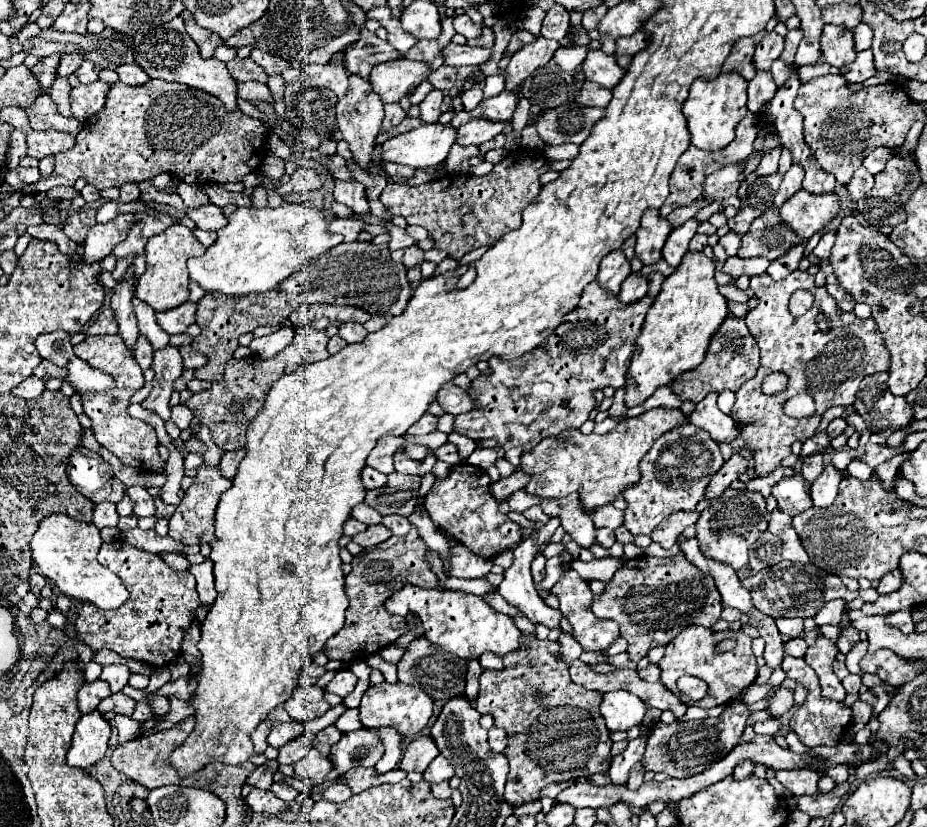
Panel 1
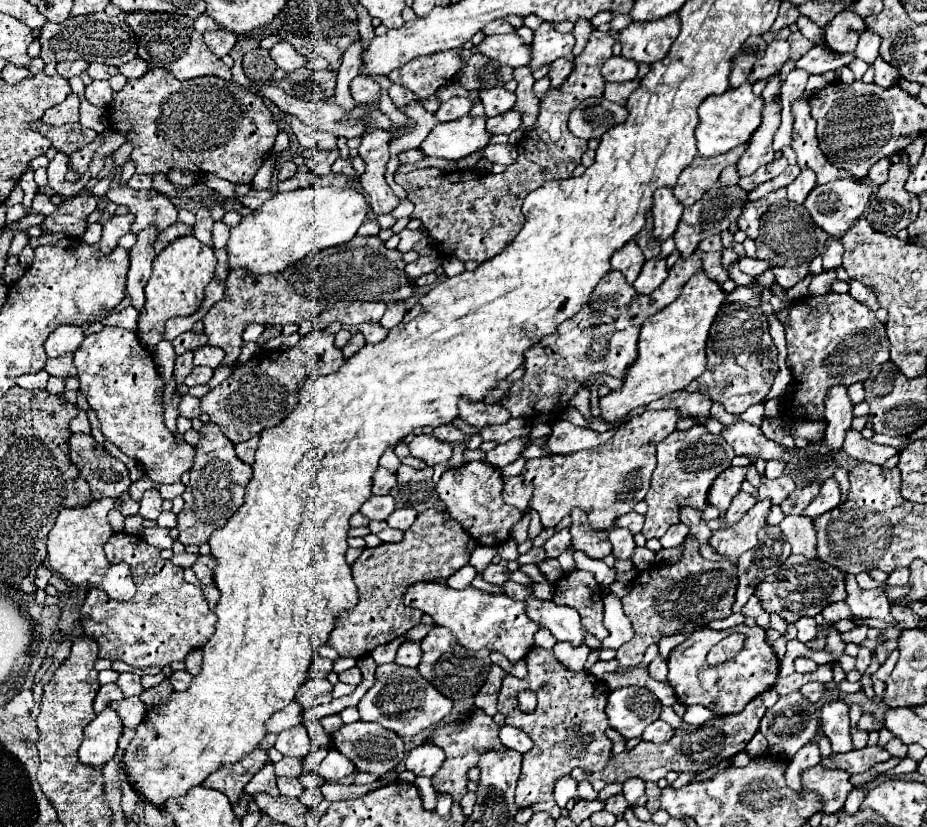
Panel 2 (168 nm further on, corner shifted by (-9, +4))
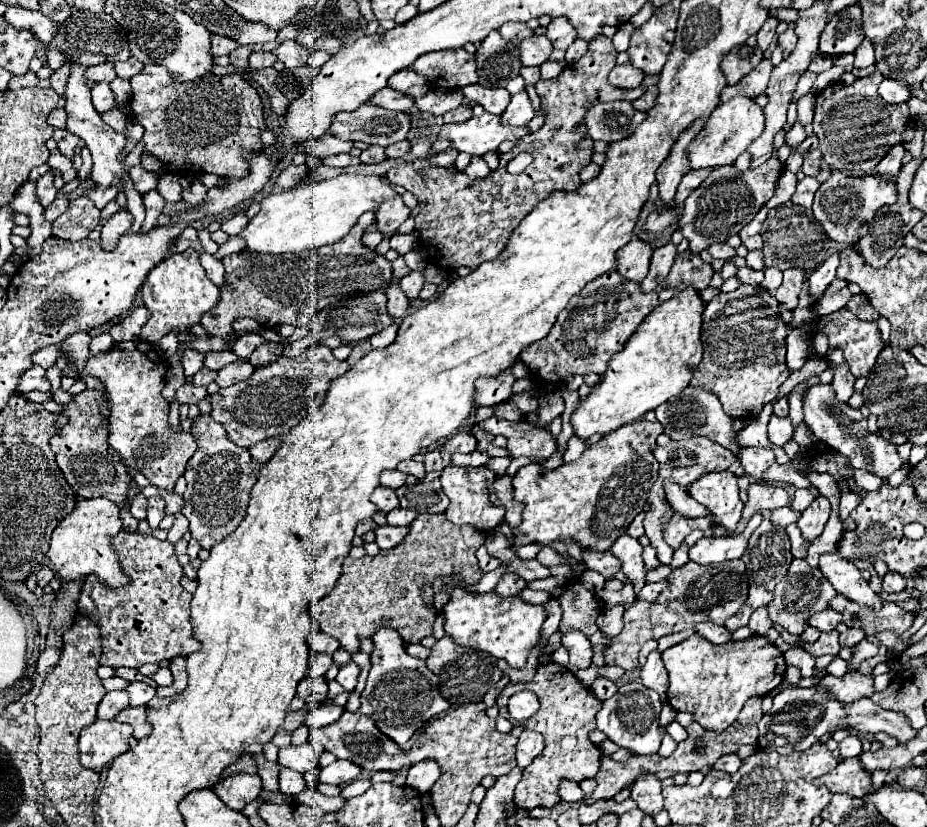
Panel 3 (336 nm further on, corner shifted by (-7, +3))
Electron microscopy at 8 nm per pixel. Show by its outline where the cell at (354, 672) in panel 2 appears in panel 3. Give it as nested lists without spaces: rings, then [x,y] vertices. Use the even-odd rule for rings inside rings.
[[[350,661],[348,665],[342,665],[342,667],[340,667],[336,681],[338,681],[346,691],[354,691],[354,687],[356,687],[356,679],[358,679],[358,671],[360,671],[358,665]]]

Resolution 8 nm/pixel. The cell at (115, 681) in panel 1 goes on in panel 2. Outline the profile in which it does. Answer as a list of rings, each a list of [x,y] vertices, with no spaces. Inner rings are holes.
[[[124,672],[120,674],[118,686],[122,688],[124,696],[140,696],[144,692],[144,686],[140,684],[140,676],[132,674],[132,672]]]

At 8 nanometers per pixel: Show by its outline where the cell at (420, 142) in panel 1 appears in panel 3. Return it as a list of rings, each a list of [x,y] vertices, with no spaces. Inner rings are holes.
[[[482,113],[480,117],[470,117],[464,123],[442,125],[438,139],[448,139],[452,143],[450,147],[458,153],[484,155],[488,151],[496,151],[502,141],[516,141],[524,135],[526,127],[504,127],[500,125],[498,115]]]

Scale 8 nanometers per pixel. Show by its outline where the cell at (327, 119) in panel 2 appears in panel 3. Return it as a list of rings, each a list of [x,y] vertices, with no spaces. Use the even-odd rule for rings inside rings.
[[[360,105],[350,113],[336,113],[328,133],[342,137],[344,141],[364,141],[368,145],[388,147],[406,139],[410,123],[406,113],[386,111],[376,105]]]

